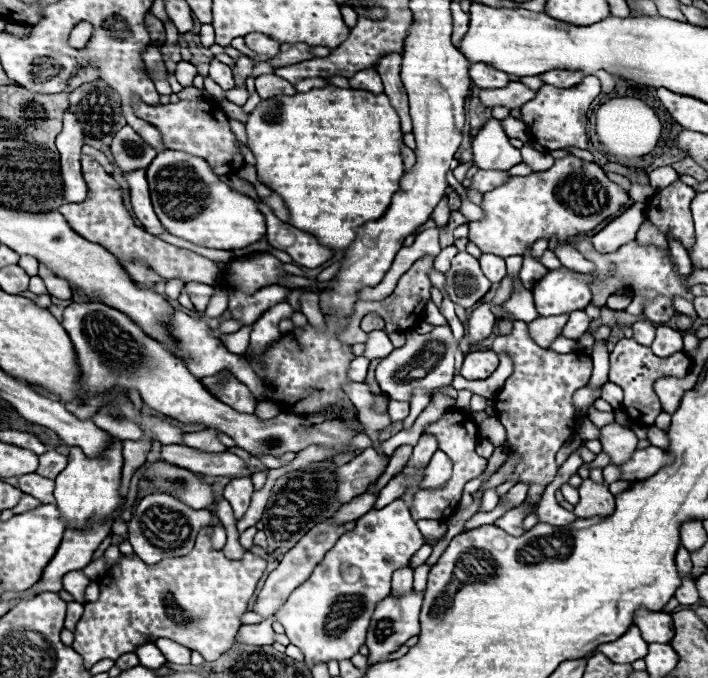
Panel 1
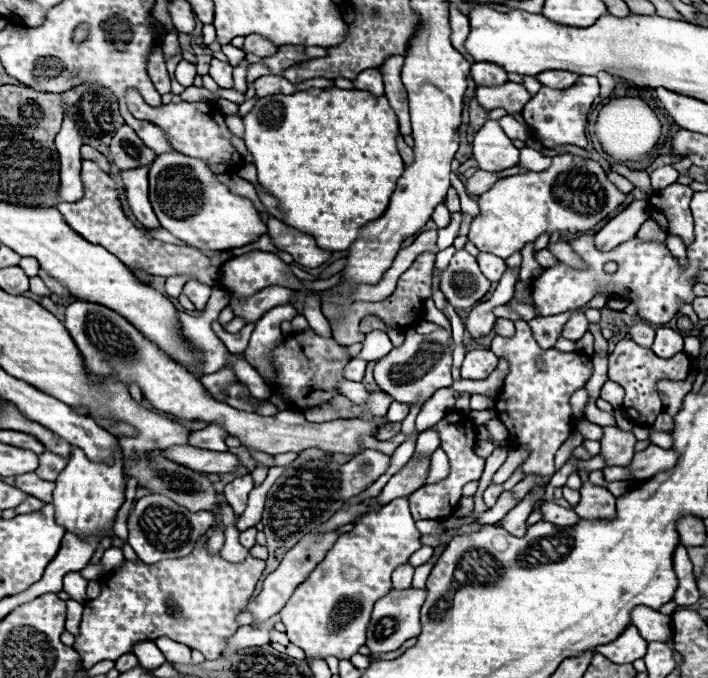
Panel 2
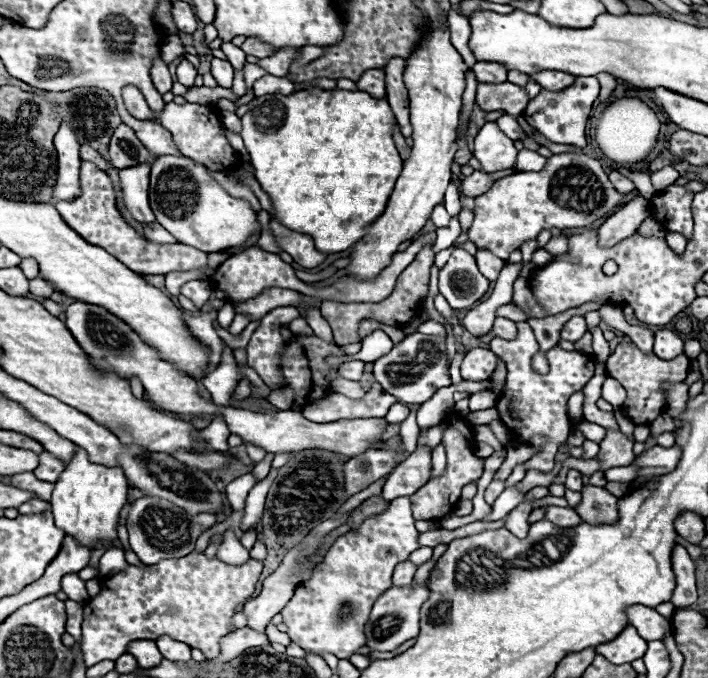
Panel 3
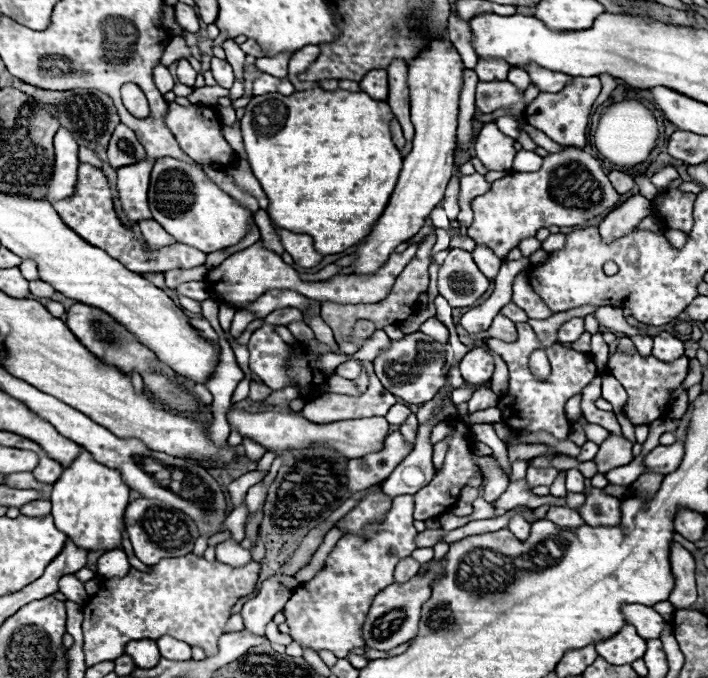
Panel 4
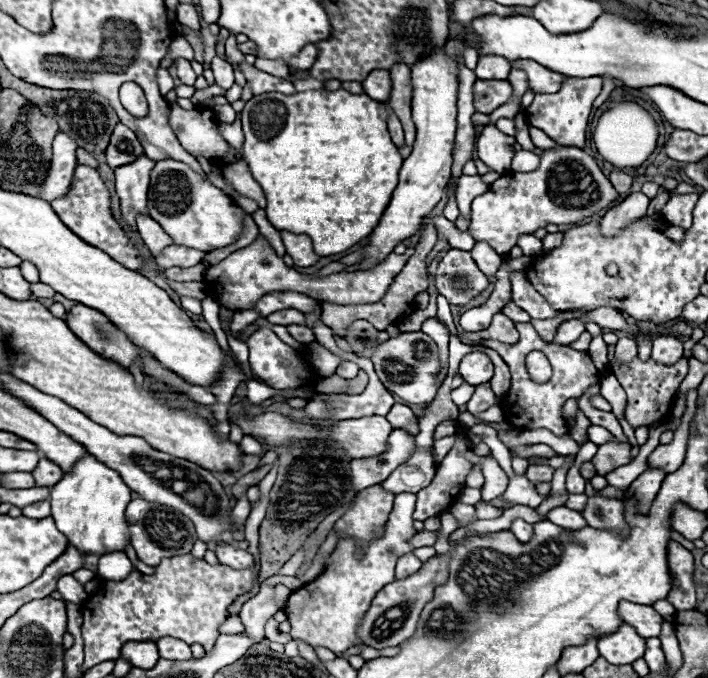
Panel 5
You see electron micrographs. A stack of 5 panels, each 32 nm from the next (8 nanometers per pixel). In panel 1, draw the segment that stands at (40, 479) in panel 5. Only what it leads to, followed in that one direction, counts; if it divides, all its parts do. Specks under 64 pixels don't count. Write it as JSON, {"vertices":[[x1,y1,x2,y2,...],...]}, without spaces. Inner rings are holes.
{"vertices":[[48,450,40,456,40,466,38,466,36,474,54,480,56,474,60,474,60,470,64,470,64,466,66,466,66,456,62,456,54,450]]}

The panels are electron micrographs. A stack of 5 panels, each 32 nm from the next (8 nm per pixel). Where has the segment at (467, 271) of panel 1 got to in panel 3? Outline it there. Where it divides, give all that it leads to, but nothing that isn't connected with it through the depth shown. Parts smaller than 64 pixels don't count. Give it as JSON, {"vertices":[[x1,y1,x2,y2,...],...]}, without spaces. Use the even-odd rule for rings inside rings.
{"vertices":[[454,248,446,266,440,268,438,288,452,308,470,308,486,294,488,286,490,282,480,274,474,256,462,248]]}

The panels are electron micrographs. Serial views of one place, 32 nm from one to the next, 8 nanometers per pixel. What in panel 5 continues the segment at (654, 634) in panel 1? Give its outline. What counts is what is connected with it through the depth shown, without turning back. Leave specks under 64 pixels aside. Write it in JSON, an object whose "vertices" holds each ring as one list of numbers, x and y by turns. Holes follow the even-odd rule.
{"vertices":[[620,602,618,612,622,622,630,624,636,628,636,632,642,638,652,638,660,634,662,626,662,616,652,608,652,606,642,606,642,604,632,604,632,602]]}

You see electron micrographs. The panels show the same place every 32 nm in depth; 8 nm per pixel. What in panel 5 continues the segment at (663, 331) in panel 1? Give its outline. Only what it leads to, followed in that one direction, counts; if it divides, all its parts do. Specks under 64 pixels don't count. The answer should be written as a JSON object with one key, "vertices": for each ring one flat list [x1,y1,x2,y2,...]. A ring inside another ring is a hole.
{"vertices":[[660,336,654,340,650,358,656,364,672,366,672,364,676,364,676,360,682,358,682,342,676,340,674,336]]}

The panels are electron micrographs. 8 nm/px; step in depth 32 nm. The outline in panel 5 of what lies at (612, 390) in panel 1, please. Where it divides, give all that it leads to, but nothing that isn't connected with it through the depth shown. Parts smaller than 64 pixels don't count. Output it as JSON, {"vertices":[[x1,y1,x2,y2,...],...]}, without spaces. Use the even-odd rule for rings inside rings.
{"vertices":[[604,372,600,378,600,394,612,404,612,414,620,420,624,418,624,406,626,406,626,392,616,380,614,374]]}

